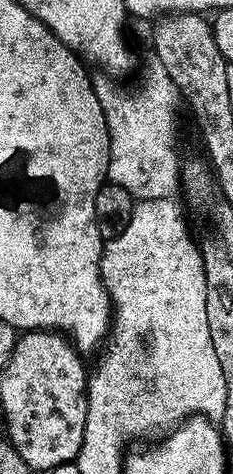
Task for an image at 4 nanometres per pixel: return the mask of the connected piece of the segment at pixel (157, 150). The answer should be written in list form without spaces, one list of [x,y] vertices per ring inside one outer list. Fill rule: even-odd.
[[[152,49],[146,50],[142,57],[144,77],[140,85],[132,92],[125,89],[104,71],[96,71],[91,74],[93,91],[100,102],[100,109],[104,111],[105,126],[109,135],[109,163],[106,172],[107,180],[116,186],[123,187],[136,201],[151,201],[152,199],[171,200],[177,196],[181,186],[180,157],[177,157],[174,149],[176,145],[176,106],[181,106],[182,93],[172,82],[172,77],[165,70],[164,63]]]

